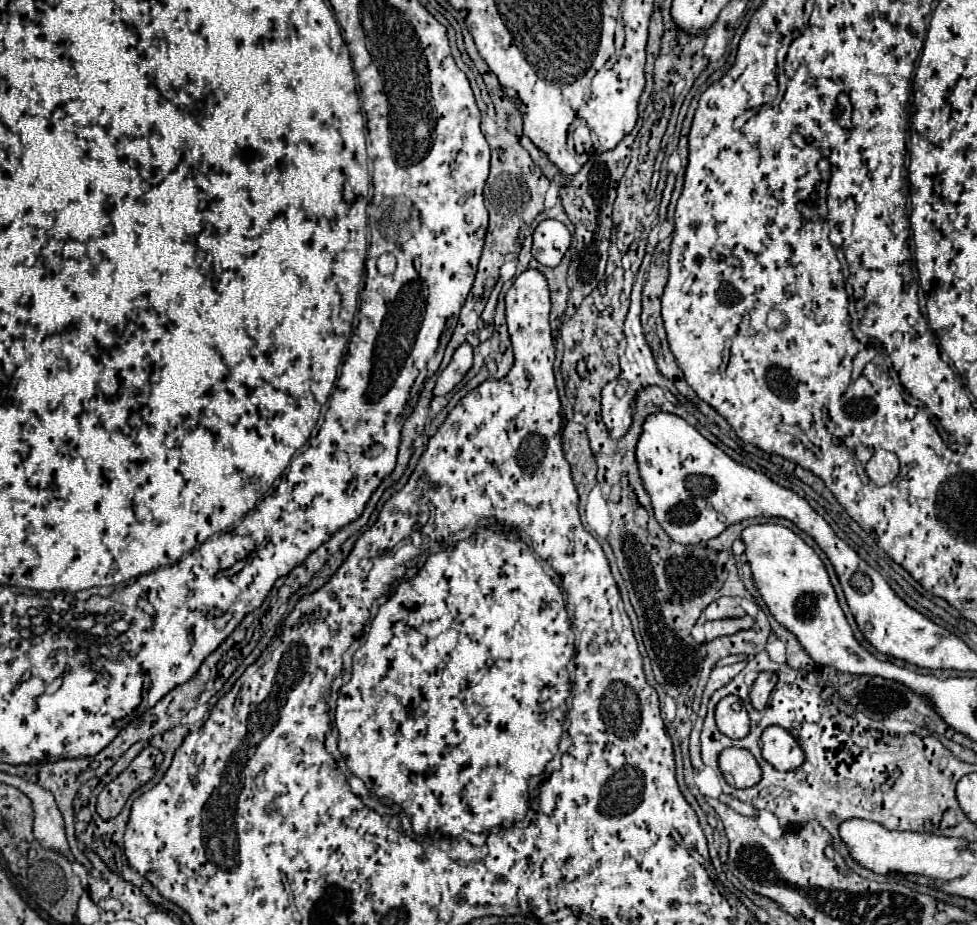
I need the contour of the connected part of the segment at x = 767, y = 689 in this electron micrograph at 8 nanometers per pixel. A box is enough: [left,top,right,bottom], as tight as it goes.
[749,672,777,710]

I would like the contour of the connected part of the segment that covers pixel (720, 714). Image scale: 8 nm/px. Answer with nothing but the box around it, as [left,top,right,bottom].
[715,696,749,738]

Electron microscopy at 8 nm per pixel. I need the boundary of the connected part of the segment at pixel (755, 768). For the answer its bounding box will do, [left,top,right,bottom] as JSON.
[717,748,761,788]

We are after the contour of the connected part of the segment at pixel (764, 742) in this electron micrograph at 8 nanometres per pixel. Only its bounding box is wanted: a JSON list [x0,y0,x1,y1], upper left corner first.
[761,726,805,772]

